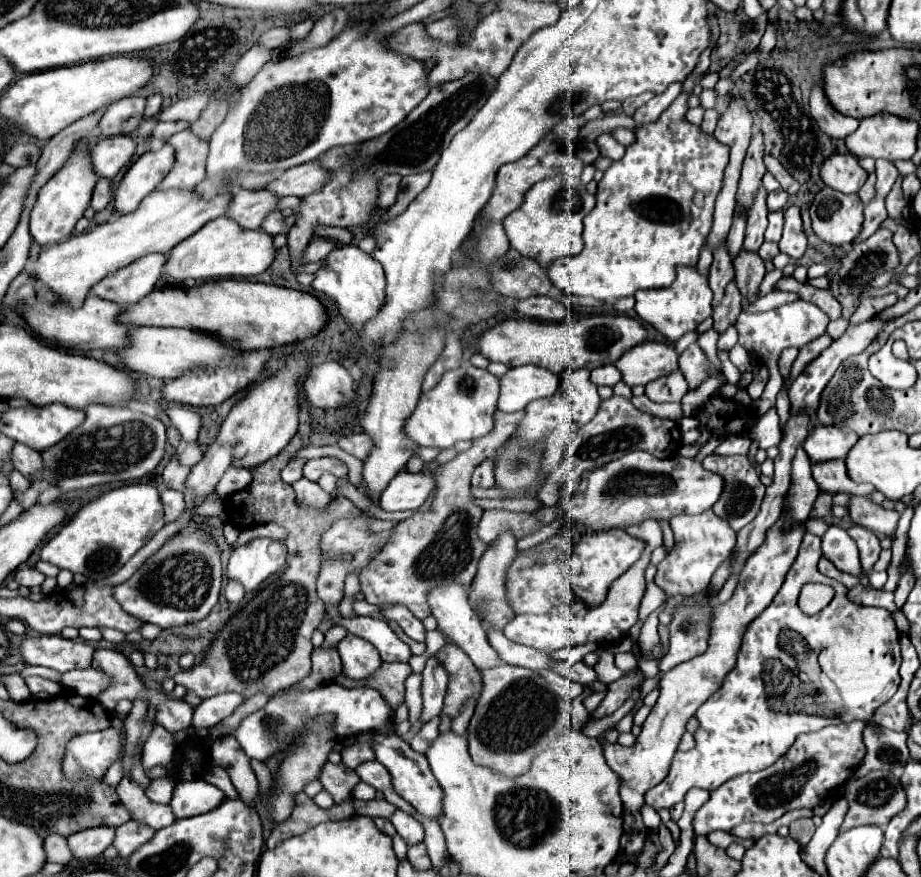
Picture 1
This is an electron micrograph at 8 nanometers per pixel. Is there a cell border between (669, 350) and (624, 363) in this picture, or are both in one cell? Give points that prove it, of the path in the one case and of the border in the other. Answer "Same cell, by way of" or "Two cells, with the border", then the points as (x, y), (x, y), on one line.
Same cell, by way of (667, 350)

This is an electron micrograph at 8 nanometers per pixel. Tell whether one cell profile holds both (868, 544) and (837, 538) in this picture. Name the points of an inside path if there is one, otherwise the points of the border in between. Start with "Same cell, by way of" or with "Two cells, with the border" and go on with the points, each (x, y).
Two cells, with the border (847, 531), (847, 534), (851, 535), (851, 538), (858, 546), (860, 561), (862, 562), (865, 574)

